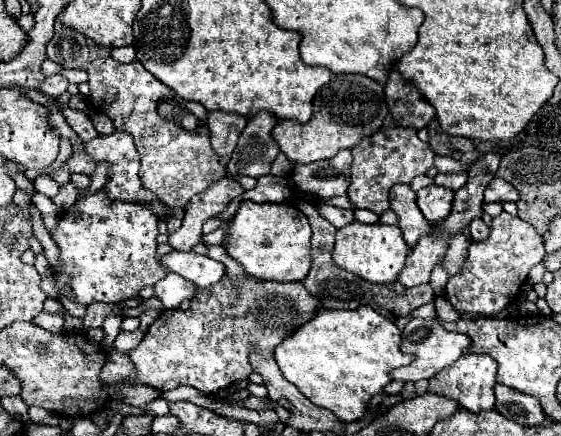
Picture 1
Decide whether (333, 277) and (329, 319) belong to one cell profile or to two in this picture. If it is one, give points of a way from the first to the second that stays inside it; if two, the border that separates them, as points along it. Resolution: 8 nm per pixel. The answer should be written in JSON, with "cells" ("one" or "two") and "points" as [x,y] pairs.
{"cells":"two","points":[[323,307],[341,310],[371,306],[378,314],[394,321]]}

